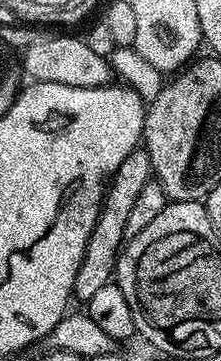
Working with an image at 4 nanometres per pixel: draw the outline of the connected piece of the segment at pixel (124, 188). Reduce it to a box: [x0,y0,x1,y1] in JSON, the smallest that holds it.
[74,147,154,303]

